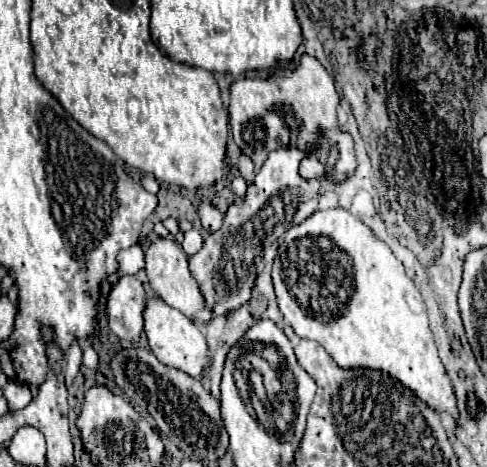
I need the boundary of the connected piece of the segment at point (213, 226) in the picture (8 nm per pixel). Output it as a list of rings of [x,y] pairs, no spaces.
[[[205,201],[205,203],[199,205],[199,219],[203,223],[203,229],[213,233],[213,231],[217,231],[221,227],[223,213],[211,201]]]

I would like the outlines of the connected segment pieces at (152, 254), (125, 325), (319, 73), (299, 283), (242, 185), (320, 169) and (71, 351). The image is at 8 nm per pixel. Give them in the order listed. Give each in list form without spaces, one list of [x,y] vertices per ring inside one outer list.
[[[157,237],[157,239],[153,239],[145,249],[145,273],[149,277],[149,285],[165,303],[179,309],[183,315],[187,315],[195,323],[209,323],[213,319],[213,313],[209,311],[209,307],[205,307],[199,285],[189,273],[187,259],[189,257],[185,255],[181,245],[173,237]]]
[[[121,275],[107,295],[105,313],[113,335],[123,341],[137,343],[143,333],[145,291],[133,275]]]
[[[301,55],[295,67],[277,67],[267,79],[243,77],[231,83],[229,101],[229,123],[237,147],[249,155],[255,167],[261,167],[269,151],[277,147],[287,147],[293,139],[299,147],[315,145],[323,147],[325,141],[335,141],[339,145],[339,161],[335,165],[333,177],[337,181],[349,177],[357,163],[353,141],[349,133],[343,133],[337,123],[337,103],[339,95],[335,91],[333,77],[327,69],[311,55]]]
[[[325,209],[315,211],[297,225],[291,225],[277,249],[273,263],[273,285],[285,321],[299,337],[321,343],[337,365],[345,369],[369,367],[389,373],[431,409],[447,411],[457,417],[453,387],[437,355],[433,333],[427,323],[425,301],[415,283],[407,277],[403,263],[391,253],[389,245],[377,239],[357,215],[345,209]]]
[[[231,167],[229,173],[231,173],[231,189],[233,189],[233,193],[235,193],[237,197],[243,197],[243,195],[245,195],[245,189],[247,189],[245,179],[241,177],[241,173],[239,173],[237,167]]]
[[[313,153],[301,161],[301,177],[313,179],[313,177],[325,177],[325,175],[327,175],[327,167],[319,161],[319,153]]]
[[[73,341],[71,347],[65,351],[63,375],[65,375],[65,383],[67,385],[71,385],[75,375],[79,373],[79,365],[81,365],[81,345],[79,345],[79,341]]]

